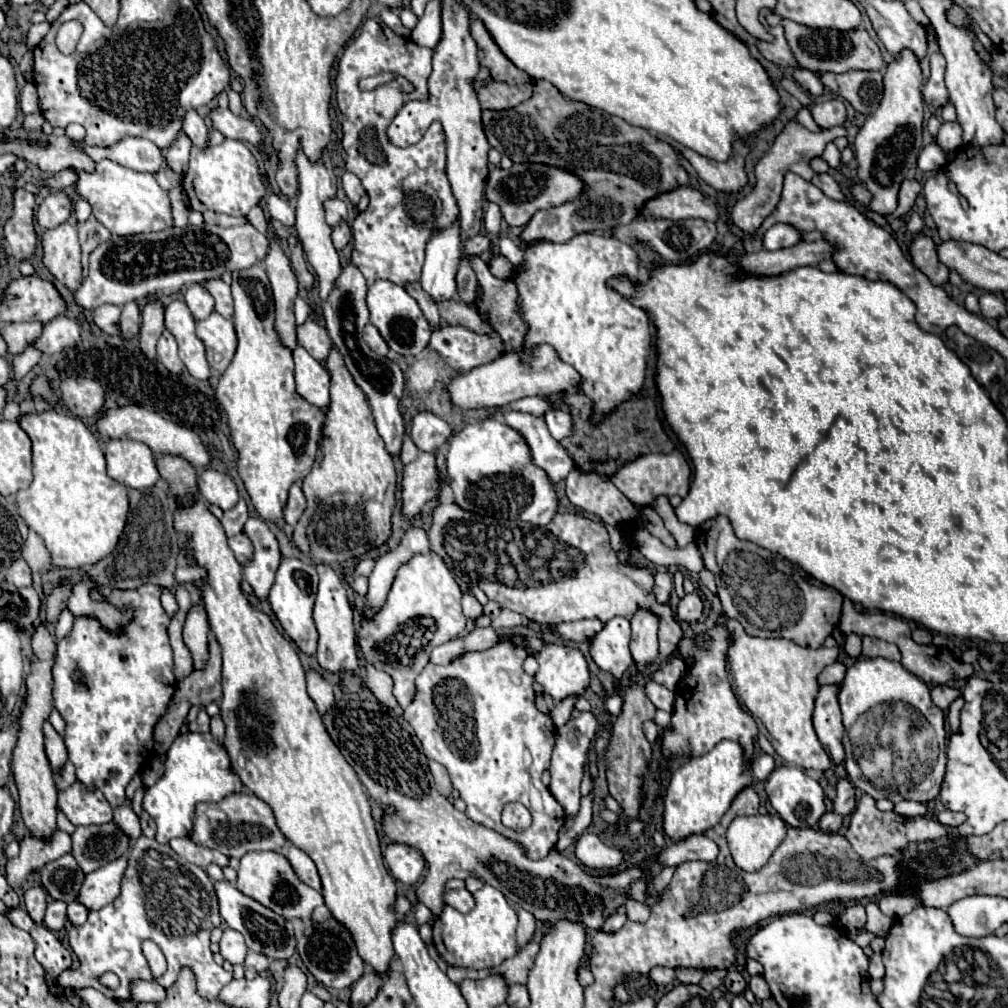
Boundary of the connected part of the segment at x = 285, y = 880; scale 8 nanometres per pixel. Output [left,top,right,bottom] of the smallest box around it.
[236,852,324,920]

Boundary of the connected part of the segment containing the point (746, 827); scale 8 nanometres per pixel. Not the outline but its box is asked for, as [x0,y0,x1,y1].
[726,814,784,872]

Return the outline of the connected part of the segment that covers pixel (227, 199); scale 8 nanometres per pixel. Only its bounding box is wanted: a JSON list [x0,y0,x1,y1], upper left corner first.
[184,138,268,216]

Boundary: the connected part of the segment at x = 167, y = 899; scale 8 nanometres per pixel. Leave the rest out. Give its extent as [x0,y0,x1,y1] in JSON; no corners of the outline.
[60,836,232,1000]

